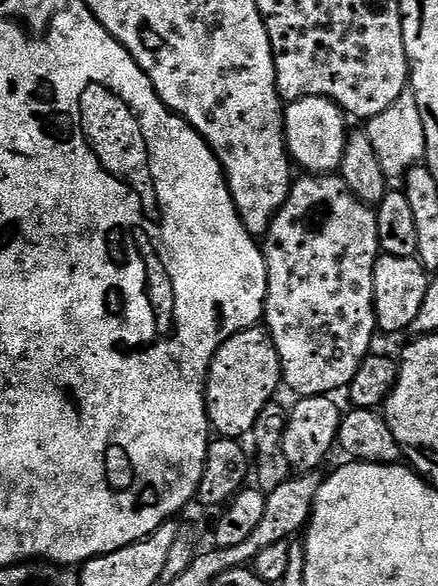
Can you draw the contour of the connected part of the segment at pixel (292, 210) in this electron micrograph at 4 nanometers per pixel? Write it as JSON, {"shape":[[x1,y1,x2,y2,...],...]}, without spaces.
{"shape":[[306,174,303,180,295,179,290,185,290,193,284,206,274,215,264,237,264,255,266,258,266,311,264,327,276,346,276,354,282,367,282,384,290,387,295,397,328,396,349,389,356,370,360,368,366,356,371,355,374,344,374,332,379,331,378,319,374,313,374,267,380,255,378,235,376,234,376,212,371,205,365,204,348,188,338,174]]}

